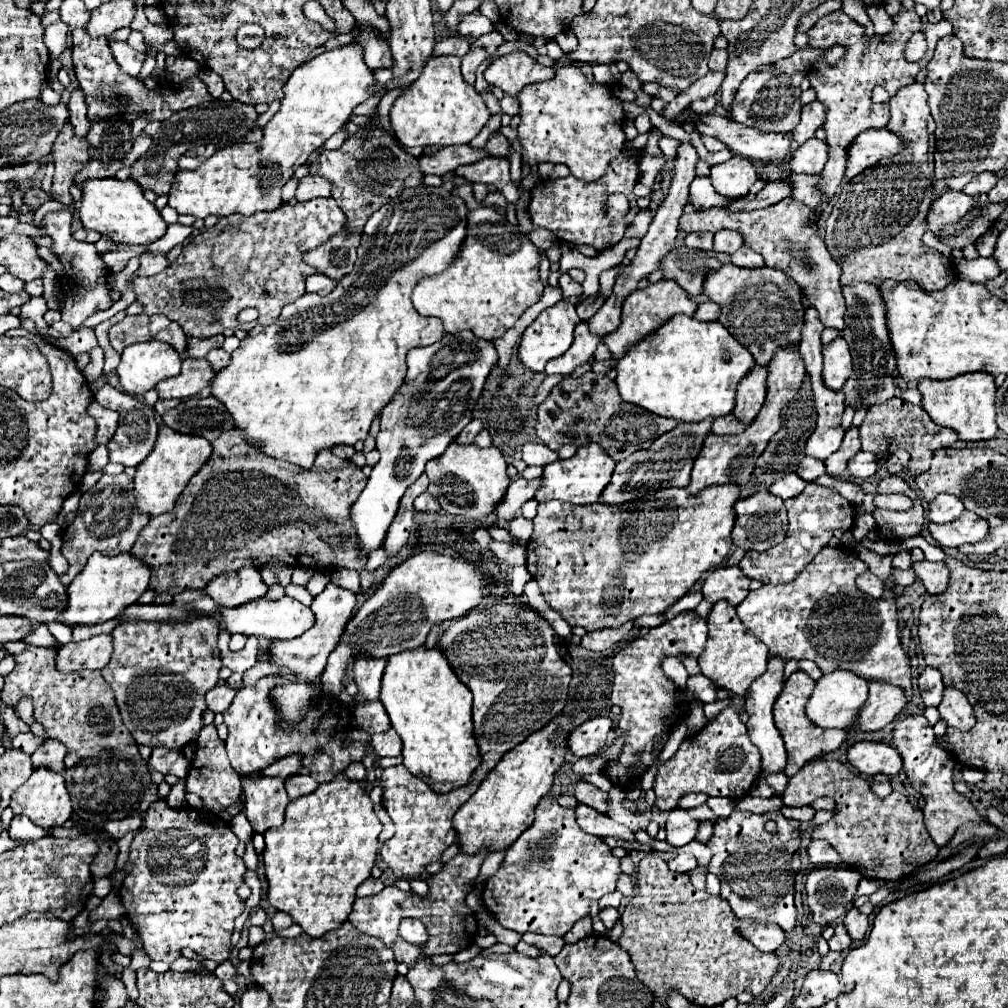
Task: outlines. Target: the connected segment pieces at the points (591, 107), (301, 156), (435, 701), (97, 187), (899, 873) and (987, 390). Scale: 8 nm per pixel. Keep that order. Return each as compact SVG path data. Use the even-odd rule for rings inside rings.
M577 64L559 66L553 80L525 86L517 100L521 106L517 132L523 146L523 164L527 166L541 162L565 164L575 178L593 182L623 152L625 112L621 100L615 98L611 86L589 82Z
M359 44L339 46L299 66L283 86L285 98L279 112L273 116L275 120L271 118L263 128L263 140L257 144L233 144L221 148L197 170L177 172L169 192L169 206L179 214L191 214L201 220L209 214L221 218L277 210L283 204L283 184L307 162L313 150L323 146L323 142L349 120L355 106L369 98L367 88L373 84L373 72L365 66Z
M421 646L417 650L407 650L387 658L387 668L381 682L381 702L391 718L391 726L403 740L403 766L413 776L425 780L435 792L451 792L471 782L471 776L481 762L471 718L473 696L471 690L453 674L447 658L439 648L427 650Z
M115 178L87 180L83 184L79 216L85 228L109 236L117 244L151 244L159 240L167 230L167 224L161 218L159 210L151 202L147 202L143 190L133 180L125 182Z
M815 758L807 762L795 776L789 778L783 792L783 804L807 806L819 796L835 800L835 814L827 824L813 830L813 838L827 840L839 852L841 864L855 868L865 878L903 880L909 870L929 863L938 855L938 848L923 824L923 812L919 808L913 808L901 792L877 798L867 780L837 760Z
M973 372L955 376L951 380L929 380L923 378L917 384L921 392L921 408L931 416L931 420L939 426L953 428L959 434L961 442L979 442L991 440L997 434L995 424L995 378L987 372Z

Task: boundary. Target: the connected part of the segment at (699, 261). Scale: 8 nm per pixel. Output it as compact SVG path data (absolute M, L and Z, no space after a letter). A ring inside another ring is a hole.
M681 246L667 252L659 268L663 270L663 280L675 280L689 296L697 296L701 294L707 272L717 270L719 266L721 262L709 252L705 254L703 250Z

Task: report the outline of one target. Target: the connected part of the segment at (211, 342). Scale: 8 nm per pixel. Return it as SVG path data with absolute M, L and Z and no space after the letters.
M213 336L213 338L187 338L187 354L195 356L195 358L203 358L207 356L207 352L211 348L219 348L223 344L225 336Z

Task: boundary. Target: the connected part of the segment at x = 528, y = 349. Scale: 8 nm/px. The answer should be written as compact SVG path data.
M561 300L561 302L553 304L551 308L543 310L537 316L537 320L523 332L523 340L521 340L521 346L519 346L521 362L527 368L531 368L533 372L543 372L543 368L549 360L559 358L569 350L569 346L573 342L573 328L577 326L577 322L579 322L579 316L575 312L575 306L565 302L565 300Z

